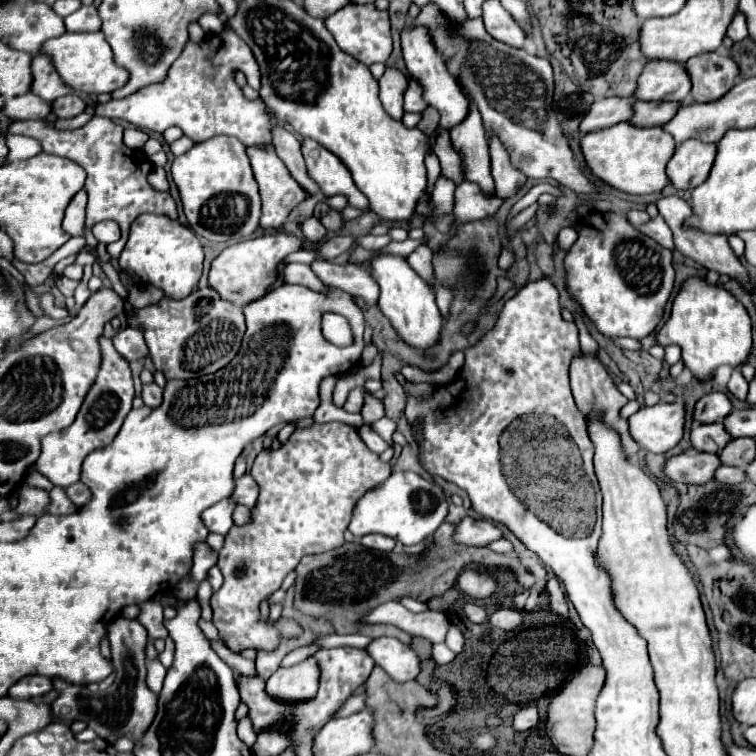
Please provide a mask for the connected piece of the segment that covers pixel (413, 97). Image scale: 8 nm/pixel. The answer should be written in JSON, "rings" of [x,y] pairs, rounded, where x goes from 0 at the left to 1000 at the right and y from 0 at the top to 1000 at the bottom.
{"rings":[[[542,107],[537,126],[534,126],[534,147],[540,149],[558,149],[563,144],[563,136],[558,131],[558,118],[550,107]]]}

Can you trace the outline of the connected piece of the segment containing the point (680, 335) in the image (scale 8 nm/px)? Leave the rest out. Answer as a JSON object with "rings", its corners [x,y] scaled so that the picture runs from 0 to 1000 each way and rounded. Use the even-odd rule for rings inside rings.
{"rings":[[[907,369],[907,374],[902,377],[899,388],[894,390],[894,396],[889,401],[886,422],[868,440],[868,454],[878,456],[878,459],[894,454],[902,462],[902,480],[907,488],[913,488],[918,501],[937,504],[952,483],[966,483],[974,488],[989,478],[992,464],[995,464],[993,429],[984,403],[976,401],[971,396],[971,390],[966,390],[963,385],[955,385],[955,380],[950,380],[950,377],[934,377],[931,369]]]}

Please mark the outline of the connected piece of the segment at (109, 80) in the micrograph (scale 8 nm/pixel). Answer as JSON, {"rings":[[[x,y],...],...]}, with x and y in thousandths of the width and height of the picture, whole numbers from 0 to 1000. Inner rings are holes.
{"rings":[[[127,41],[127,44],[85,44],[82,49],[58,54],[56,62],[50,65],[50,73],[61,73],[69,81],[74,97],[82,102],[82,107],[90,115],[95,115],[98,120],[146,123],[169,107],[169,94],[151,86],[148,65],[132,41]]]}

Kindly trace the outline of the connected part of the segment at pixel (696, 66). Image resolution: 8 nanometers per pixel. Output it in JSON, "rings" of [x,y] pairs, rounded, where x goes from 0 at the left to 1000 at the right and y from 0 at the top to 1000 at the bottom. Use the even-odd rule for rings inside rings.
{"rings":[[[947,67],[926,70],[923,75],[907,81],[905,89],[915,107],[913,128],[923,136],[952,131],[960,120],[968,118],[976,102],[974,83],[963,73]]]}

